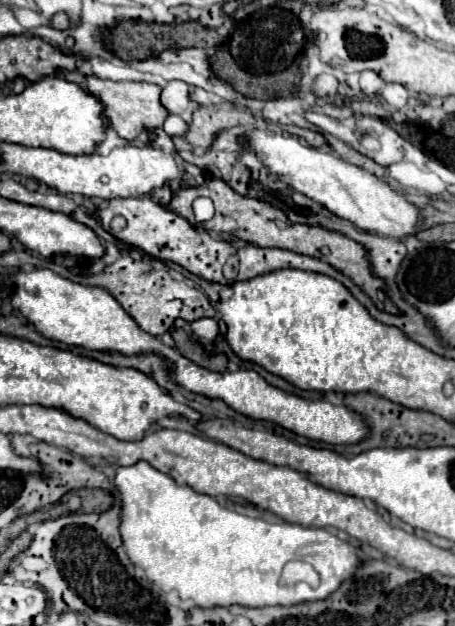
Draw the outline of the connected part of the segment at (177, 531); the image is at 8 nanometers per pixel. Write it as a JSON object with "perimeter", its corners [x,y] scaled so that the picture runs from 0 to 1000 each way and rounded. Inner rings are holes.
{"perimeter":[[[305,736],[288,746],[262,746],[253,765],[253,778],[262,781],[262,794],[270,800],[266,823],[266,858],[275,880],[292,903],[319,912],[319,922],[336,928],[354,944],[389,944],[393,957],[442,970],[503,970],[503,966],[538,966],[538,970],[582,970],[582,966],[653,966],[666,960],[714,960],[749,928],[767,928],[785,919],[793,906],[789,874],[745,861],[719,845],[701,842],[666,842],[648,835],[591,835],[574,826],[530,823],[477,804],[459,791],[442,791],[424,784],[415,775],[393,775],[371,759],[336,749],[327,740]],[[635,896],[670,896],[684,899],[701,919],[701,935],[688,944],[653,947],[613,931],[618,912]]]}

